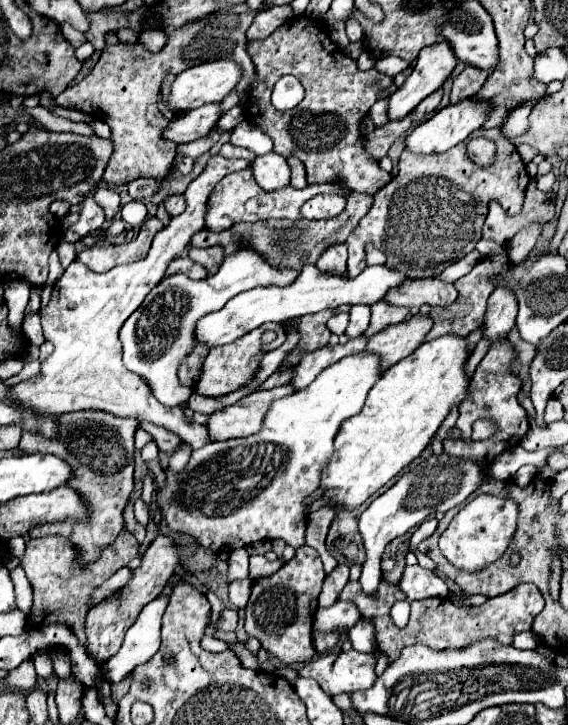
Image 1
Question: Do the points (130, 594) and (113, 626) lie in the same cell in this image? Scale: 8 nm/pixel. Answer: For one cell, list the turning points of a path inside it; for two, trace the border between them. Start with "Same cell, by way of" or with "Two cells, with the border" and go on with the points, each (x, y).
Same cell, by way of (116, 634), (110, 629)

